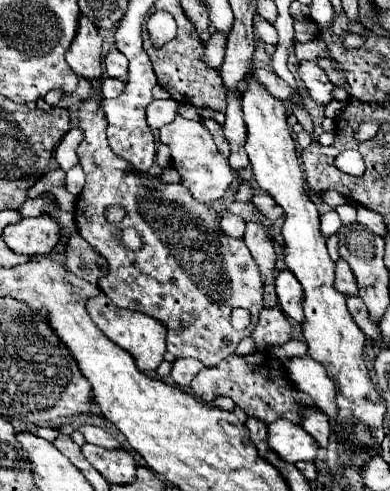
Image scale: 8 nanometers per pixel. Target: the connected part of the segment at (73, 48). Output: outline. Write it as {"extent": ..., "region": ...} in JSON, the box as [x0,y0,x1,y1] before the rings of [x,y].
{"extent":[66,15,104,89],"region":[[[84,15],[78,17],[78,29],[76,37],[66,51],[66,63],[72,67],[72,71],[88,81],[94,81],[94,87],[98,89],[104,71],[102,71],[102,37],[98,35],[96,25],[88,21]]]}

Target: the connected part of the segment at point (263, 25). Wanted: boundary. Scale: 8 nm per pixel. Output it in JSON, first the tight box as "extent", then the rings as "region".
{"extent":[254,15,278,45],"region":[[[254,15],[254,25],[258,29],[258,37],[264,41],[264,43],[270,43],[270,45],[278,45],[278,33],[274,29],[272,23],[268,23],[264,17],[260,15]]]}

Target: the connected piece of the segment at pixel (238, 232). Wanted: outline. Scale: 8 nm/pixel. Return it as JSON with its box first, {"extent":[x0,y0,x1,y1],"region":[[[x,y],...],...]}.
{"extent":[222,211,244,239],"region":[[[226,211],[224,215],[222,215],[222,227],[224,227],[224,233],[226,235],[232,235],[234,239],[242,239],[242,235],[244,235],[244,219],[240,217],[240,215],[234,215],[234,213],[230,213],[230,211]]]}

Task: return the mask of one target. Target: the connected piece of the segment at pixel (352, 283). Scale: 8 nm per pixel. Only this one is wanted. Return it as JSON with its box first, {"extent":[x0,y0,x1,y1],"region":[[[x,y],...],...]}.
{"extent":[334,259,358,297],"region":[[[340,259],[336,263],[336,283],[334,283],[336,291],[342,293],[344,297],[352,297],[352,295],[358,295],[358,283],[348,267],[348,263],[344,263],[344,259]]]}

